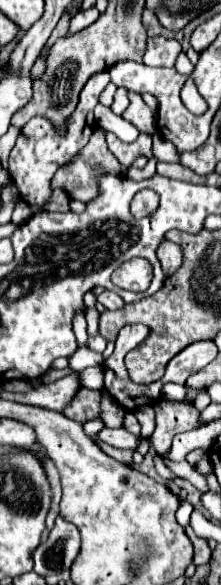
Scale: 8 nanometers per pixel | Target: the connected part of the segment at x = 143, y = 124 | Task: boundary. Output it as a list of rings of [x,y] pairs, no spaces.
[[[128,91],[130,105],[124,111],[124,119],[130,121],[134,127],[138,127],[142,133],[156,133],[156,115],[154,111],[142,101],[138,93]]]

